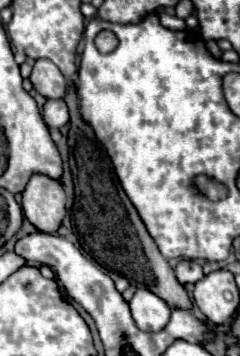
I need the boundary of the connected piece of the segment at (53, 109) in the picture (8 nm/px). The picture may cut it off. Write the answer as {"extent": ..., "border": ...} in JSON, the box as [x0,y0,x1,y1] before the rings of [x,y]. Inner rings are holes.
{"extent":[42,100,68,128],"border":[[[46,100],[42,116],[48,128],[62,128],[68,122],[68,106],[64,100]]]}

